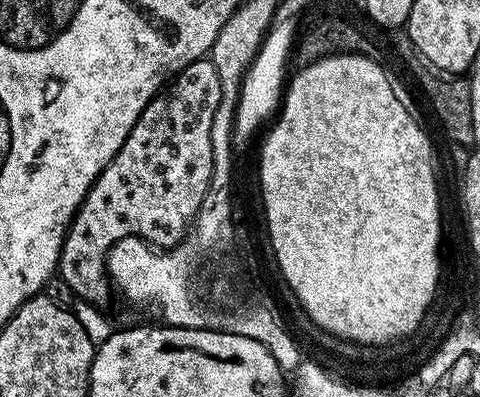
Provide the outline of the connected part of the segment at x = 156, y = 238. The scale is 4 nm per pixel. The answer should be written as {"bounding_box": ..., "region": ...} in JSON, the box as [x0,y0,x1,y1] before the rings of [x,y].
{"bounding_box":[58,59,222,306],"region":[[[211,59],[190,63],[167,87],[153,97],[134,123],[126,143],[114,159],[98,175],[86,199],[72,219],[72,225],[60,248],[58,275],[75,291],[81,302],[103,306],[108,297],[108,252],[127,237],[140,237],[150,245],[171,247],[179,245],[188,236],[196,213],[212,183],[212,128],[214,111],[222,99],[222,83],[218,83],[218,67]]]}

